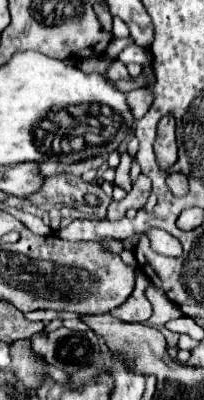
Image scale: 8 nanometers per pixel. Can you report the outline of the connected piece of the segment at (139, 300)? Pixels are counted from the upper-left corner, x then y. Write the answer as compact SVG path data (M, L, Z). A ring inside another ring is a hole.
M139 270L137 286L135 286L133 294L129 296L129 300L125 304L121 304L119 308L113 310L113 316L123 320L123 322L145 322L145 320L137 320L137 318L149 318L151 316L151 304L145 298L147 284L149 284L149 278Z

